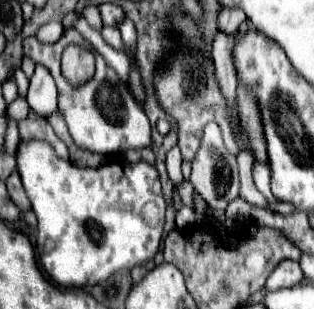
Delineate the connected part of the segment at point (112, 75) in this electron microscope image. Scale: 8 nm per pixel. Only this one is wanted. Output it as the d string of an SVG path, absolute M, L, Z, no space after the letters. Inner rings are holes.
M66 30L64 36L56 44L42 44L34 36L26 38L24 54L30 56L36 64L42 64L44 68L48 68L48 72L52 74L52 78L58 86L58 108L64 114L70 134L78 146L82 146L90 152L108 156L108 154L120 154L126 150L146 148L152 144L150 120L144 114L142 106L134 100L128 86L120 82L118 74L104 62L102 56L98 56L98 52L94 52L94 48L76 30ZM68 44L80 44L96 56L96 74L90 82L86 82L80 88L72 88L60 72L60 56Z

